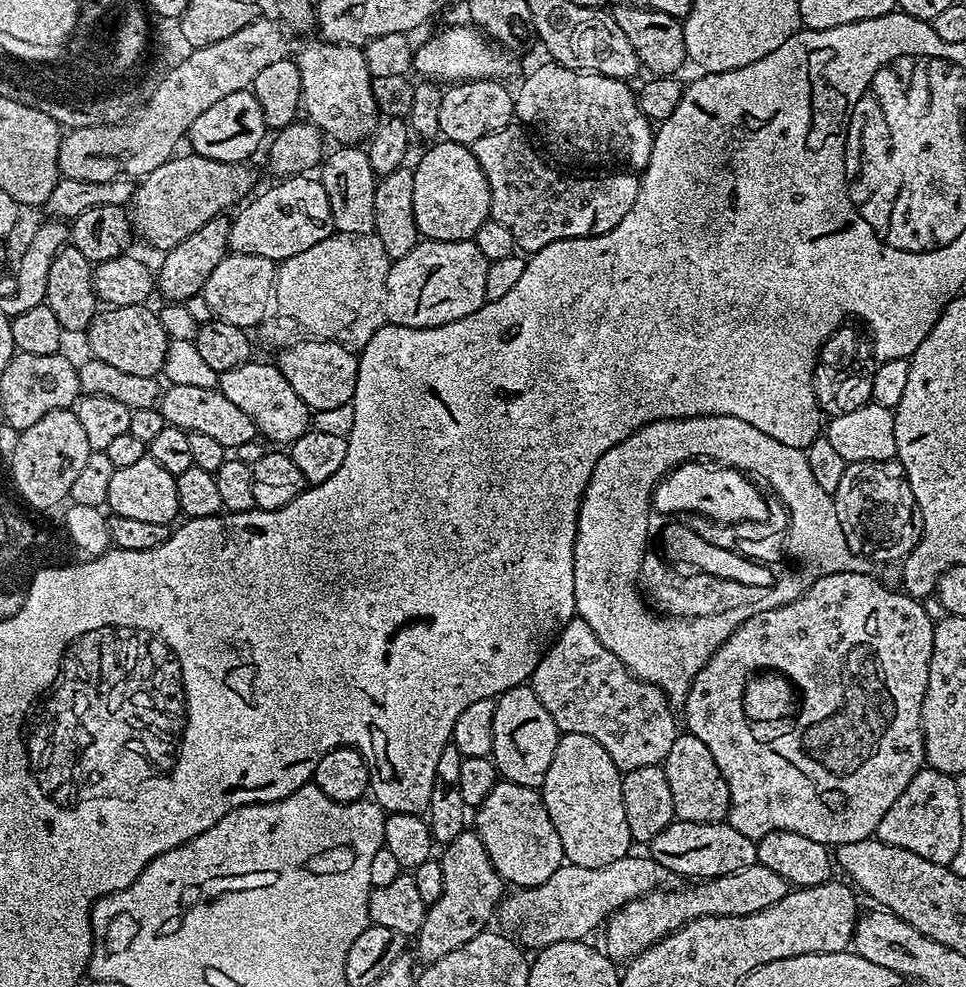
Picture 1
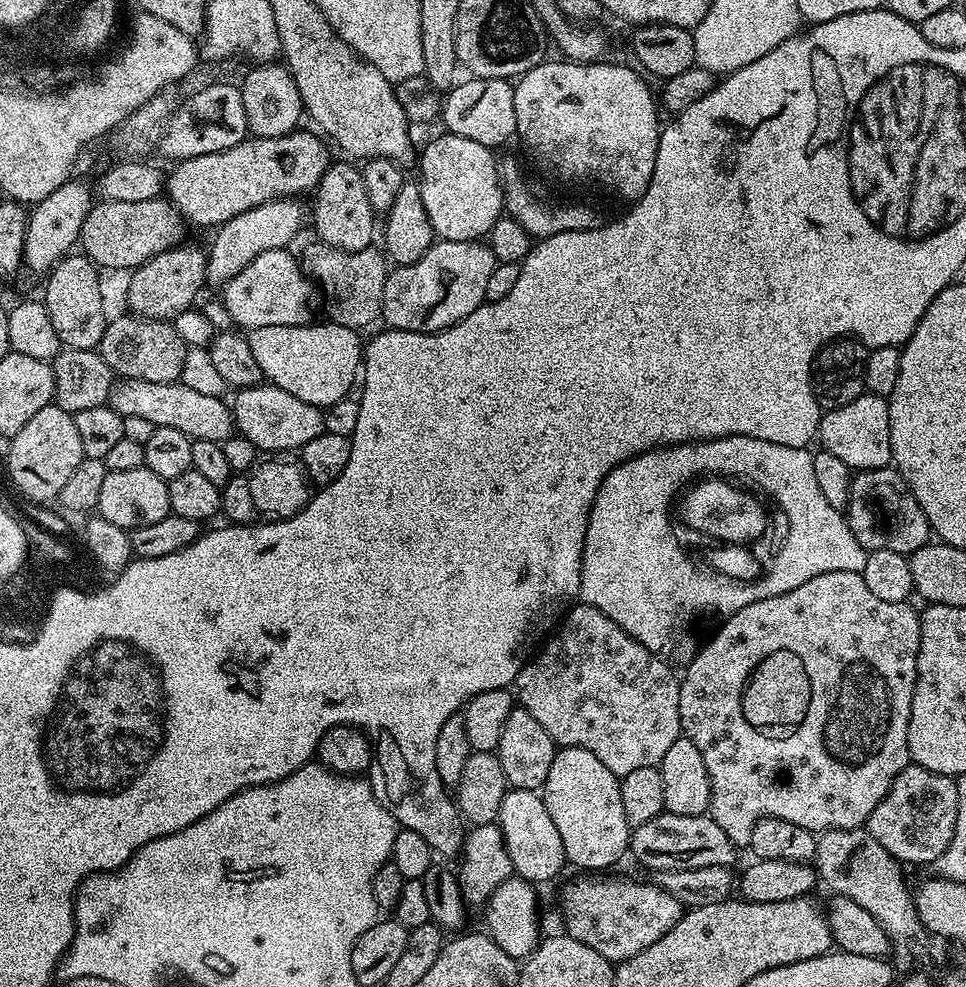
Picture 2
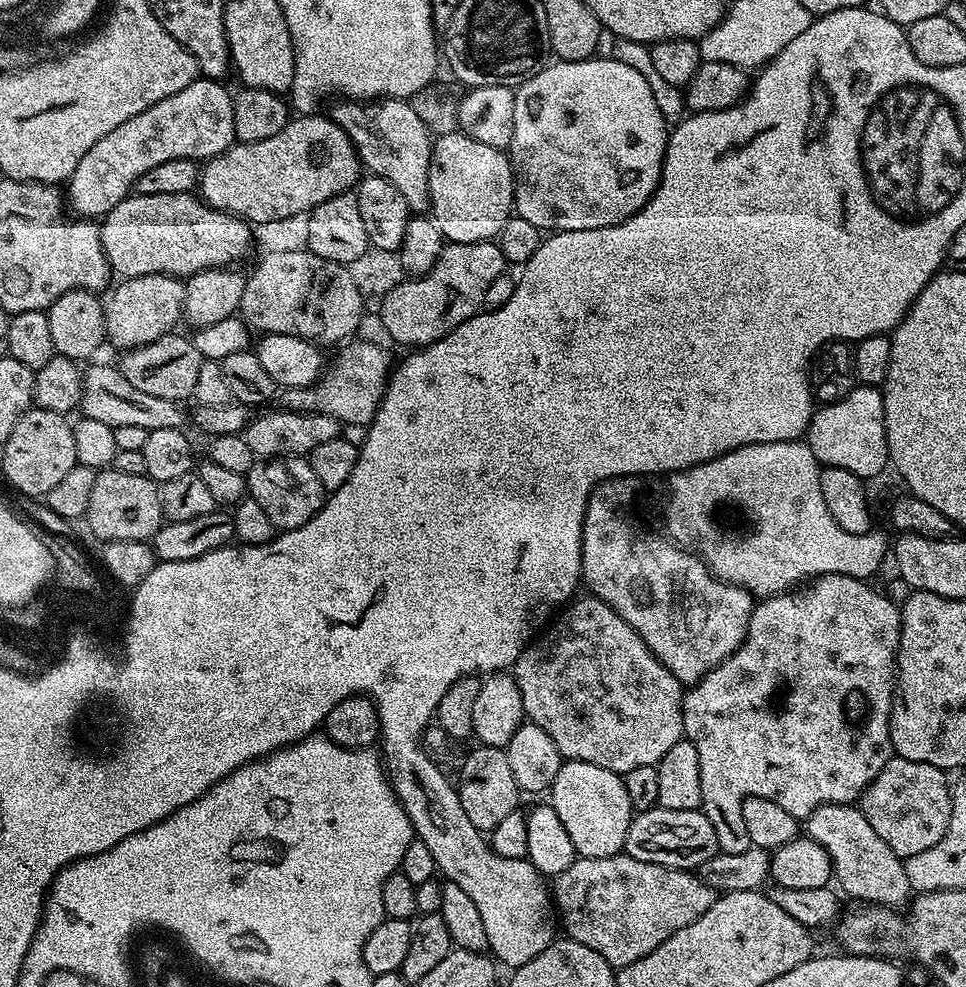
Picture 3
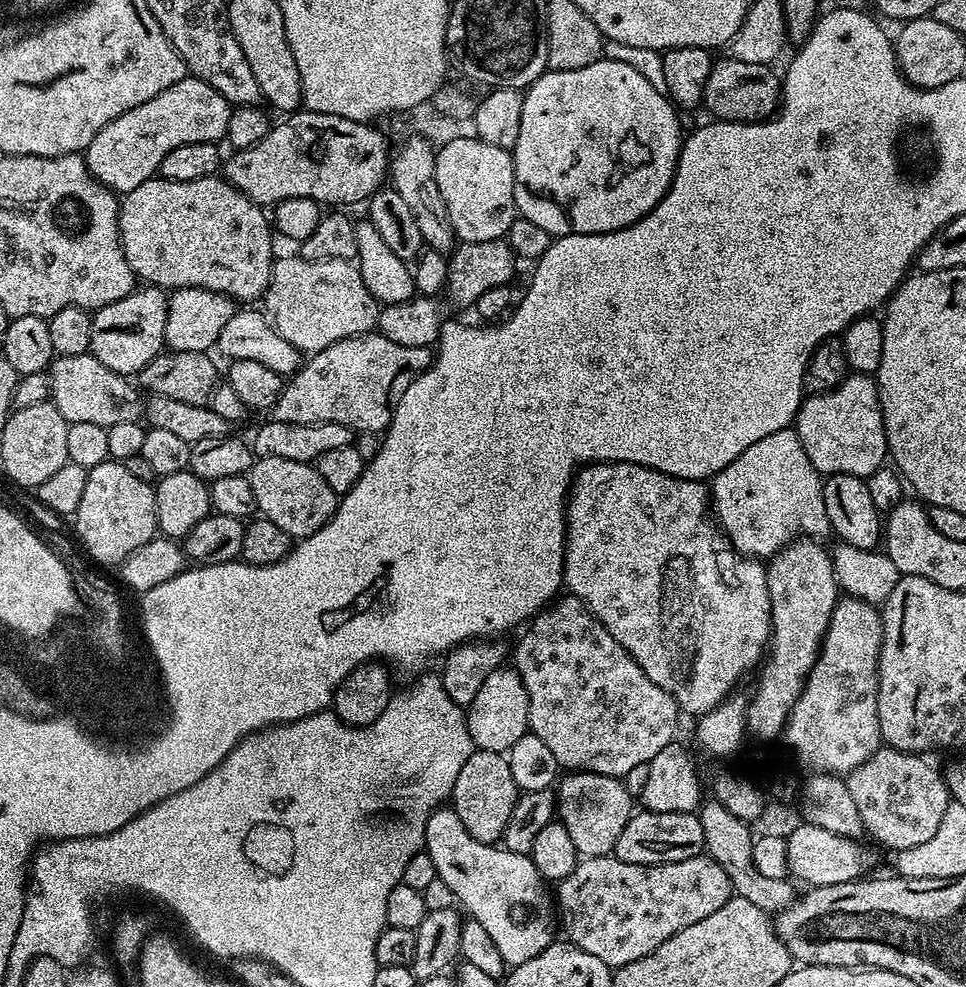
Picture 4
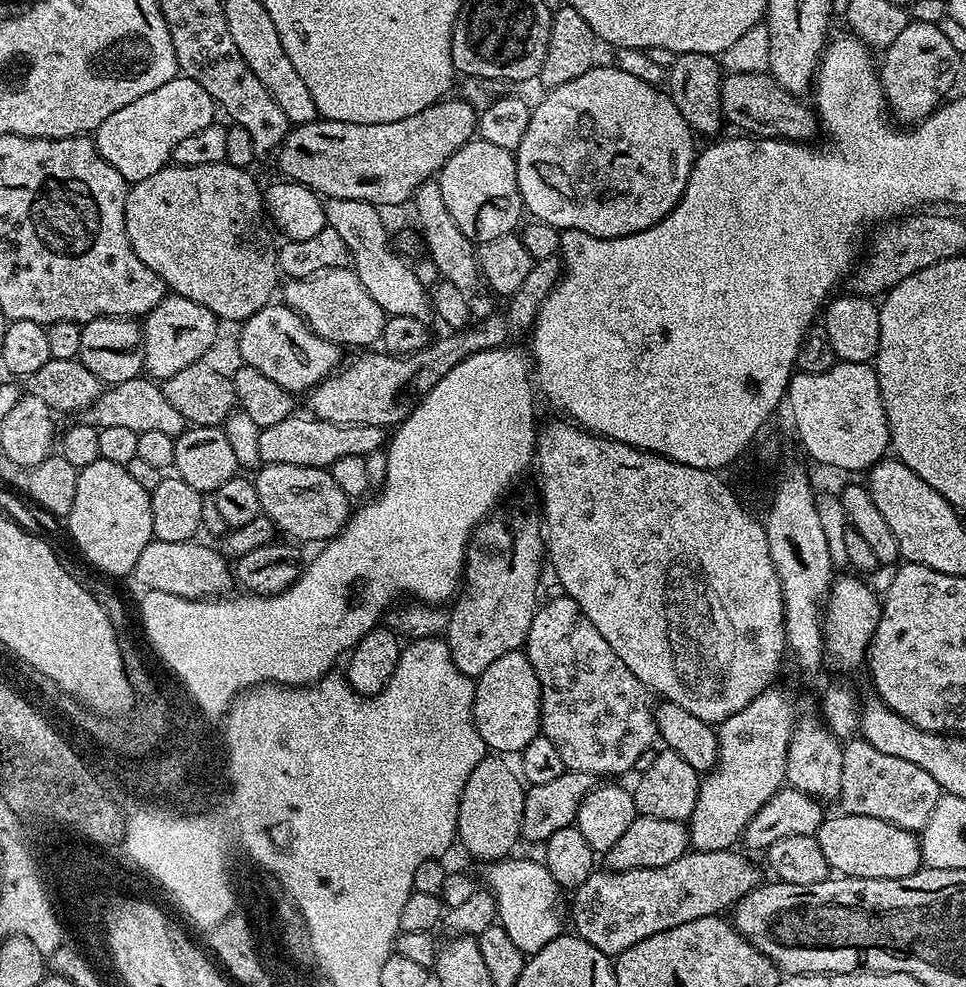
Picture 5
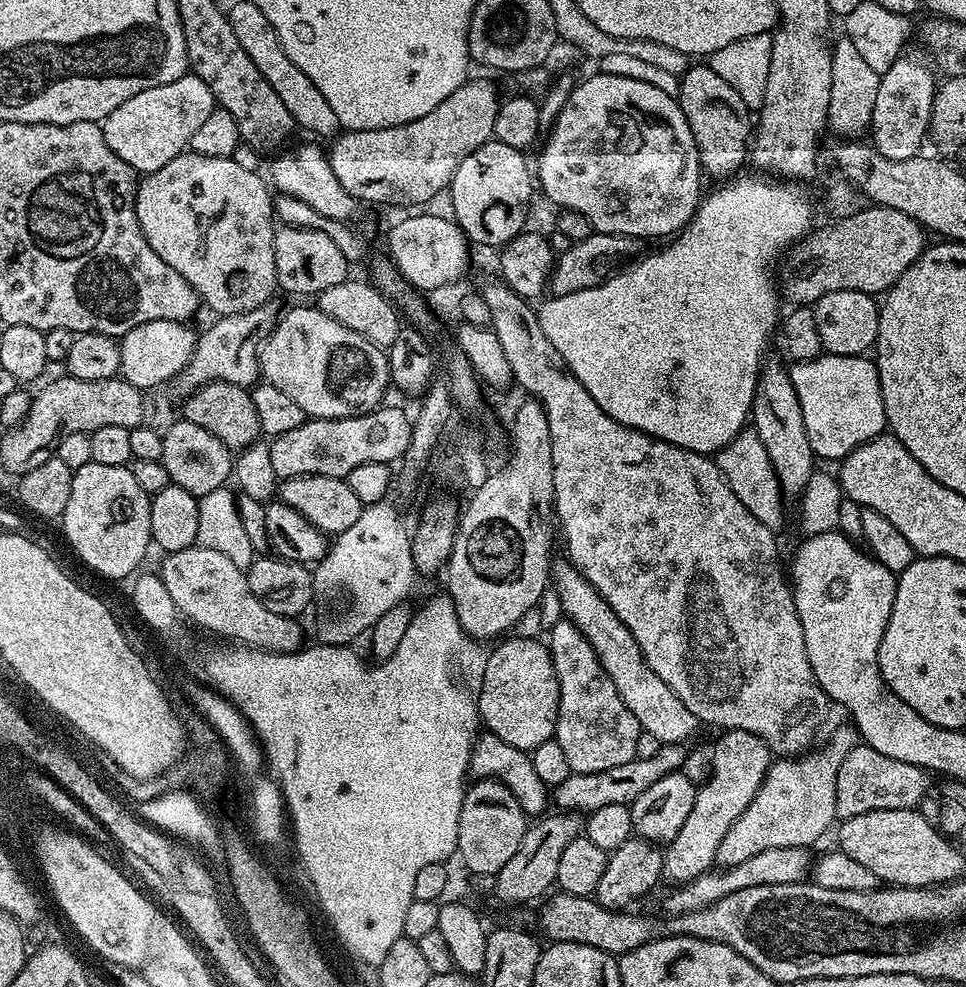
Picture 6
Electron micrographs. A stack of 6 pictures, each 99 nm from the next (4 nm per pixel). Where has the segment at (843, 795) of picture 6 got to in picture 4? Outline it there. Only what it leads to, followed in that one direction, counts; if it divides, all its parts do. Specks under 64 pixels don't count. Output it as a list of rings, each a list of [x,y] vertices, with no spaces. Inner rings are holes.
[[[882,746],[862,766],[847,773],[848,789],[858,806],[865,833],[896,852],[922,846],[938,830],[950,803],[941,769],[923,755]]]

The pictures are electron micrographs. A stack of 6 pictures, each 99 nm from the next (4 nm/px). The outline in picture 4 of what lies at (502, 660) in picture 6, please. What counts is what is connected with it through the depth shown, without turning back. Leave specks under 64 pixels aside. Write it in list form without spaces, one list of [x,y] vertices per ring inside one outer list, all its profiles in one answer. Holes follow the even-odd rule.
[[[502,666],[482,682],[474,702],[467,705],[468,733],[473,745],[482,751],[496,751],[508,753],[528,731],[528,711],[530,702],[526,694],[526,686],[515,667]]]

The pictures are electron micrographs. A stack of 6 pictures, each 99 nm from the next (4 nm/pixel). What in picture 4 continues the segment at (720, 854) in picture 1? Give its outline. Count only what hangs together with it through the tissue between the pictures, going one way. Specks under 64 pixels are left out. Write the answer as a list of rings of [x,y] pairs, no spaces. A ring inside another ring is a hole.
[[[637,811],[626,822],[626,830],[618,837],[614,855],[622,862],[665,864],[683,862],[704,852],[704,827],[696,812]]]

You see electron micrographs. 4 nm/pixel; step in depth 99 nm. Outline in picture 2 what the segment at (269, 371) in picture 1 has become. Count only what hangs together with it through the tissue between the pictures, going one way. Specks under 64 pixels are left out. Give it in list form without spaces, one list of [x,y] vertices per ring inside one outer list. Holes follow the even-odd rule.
[[[261,382],[253,388],[241,388],[235,393],[236,401],[231,401],[234,428],[239,435],[254,442],[257,450],[264,454],[292,454],[306,442],[318,438],[324,429],[324,415],[319,407],[302,402],[278,386]]]

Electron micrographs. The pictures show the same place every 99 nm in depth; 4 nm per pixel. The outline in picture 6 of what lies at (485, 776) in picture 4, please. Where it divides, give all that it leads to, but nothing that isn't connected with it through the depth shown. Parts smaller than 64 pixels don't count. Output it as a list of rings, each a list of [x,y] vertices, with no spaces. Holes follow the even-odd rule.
[[[480,778],[472,783],[467,785],[458,818],[456,852],[464,859],[472,876],[495,877],[496,872],[510,862],[510,857],[522,843],[526,817],[522,806],[518,806],[510,790],[500,780]]]

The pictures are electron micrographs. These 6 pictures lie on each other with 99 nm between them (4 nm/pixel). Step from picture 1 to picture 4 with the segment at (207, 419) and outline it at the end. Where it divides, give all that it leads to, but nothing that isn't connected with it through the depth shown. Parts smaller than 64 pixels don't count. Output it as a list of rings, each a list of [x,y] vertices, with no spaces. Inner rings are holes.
[[[89,351],[55,357],[48,367],[48,389],[51,403],[69,425],[74,422],[94,422],[94,426],[108,429],[118,422],[140,420],[146,412],[146,404],[143,399],[140,401],[141,393],[138,391],[137,385],[129,377],[119,376],[114,370],[106,370],[106,366],[102,366],[102,362],[98,362],[98,358],[94,358]]]

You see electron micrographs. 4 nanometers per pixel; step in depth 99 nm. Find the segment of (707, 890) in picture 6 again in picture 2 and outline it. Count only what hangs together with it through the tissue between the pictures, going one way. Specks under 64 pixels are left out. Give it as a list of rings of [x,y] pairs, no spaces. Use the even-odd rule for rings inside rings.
[[[580,874],[577,880],[572,880],[564,888],[560,896],[560,904],[564,907],[563,931],[582,946],[590,946],[590,950],[598,950],[602,958],[613,962],[629,960],[634,954],[642,954],[646,946],[654,946],[658,938],[662,938],[679,922],[686,909],[680,904],[674,894],[665,888],[660,888],[654,882],[648,884],[644,880],[607,880],[604,874]]]

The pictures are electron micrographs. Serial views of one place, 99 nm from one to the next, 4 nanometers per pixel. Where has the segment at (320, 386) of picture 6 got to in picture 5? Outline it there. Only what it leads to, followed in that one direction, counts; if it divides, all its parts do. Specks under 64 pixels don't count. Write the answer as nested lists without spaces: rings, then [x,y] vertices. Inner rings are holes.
[[[270,302],[258,314],[243,321],[240,332],[240,360],[278,382],[287,392],[307,393],[341,367],[341,345],[314,334],[304,319],[283,302]]]

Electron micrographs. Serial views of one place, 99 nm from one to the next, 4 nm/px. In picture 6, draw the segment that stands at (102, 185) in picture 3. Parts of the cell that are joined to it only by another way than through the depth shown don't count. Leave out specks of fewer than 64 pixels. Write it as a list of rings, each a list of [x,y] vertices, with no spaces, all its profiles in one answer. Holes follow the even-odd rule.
[[[186,74],[182,78],[174,78],[174,82],[150,86],[150,90],[134,94],[134,98],[126,98],[118,110],[102,121],[104,141],[137,174],[162,170],[166,162],[186,151],[190,138],[194,138],[194,134],[202,127],[202,121],[217,106],[214,94],[210,94],[210,86],[206,86],[202,78]]]

